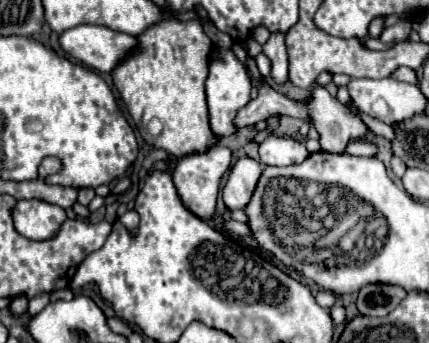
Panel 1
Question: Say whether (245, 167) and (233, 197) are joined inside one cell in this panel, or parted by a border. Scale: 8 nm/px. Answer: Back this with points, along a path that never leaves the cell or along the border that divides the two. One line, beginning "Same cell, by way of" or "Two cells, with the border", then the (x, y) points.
Same cell, by way of (239, 185)

